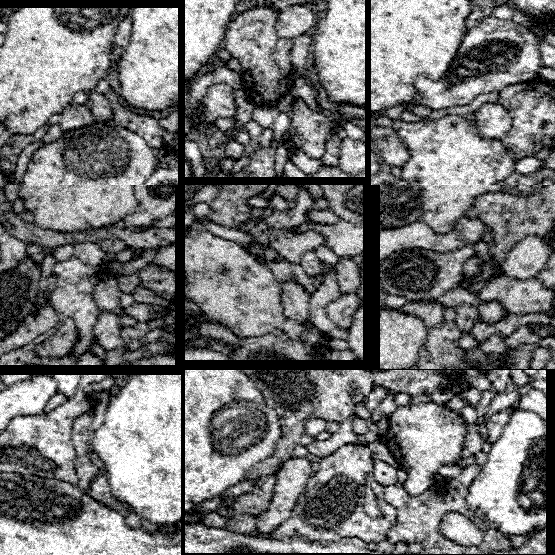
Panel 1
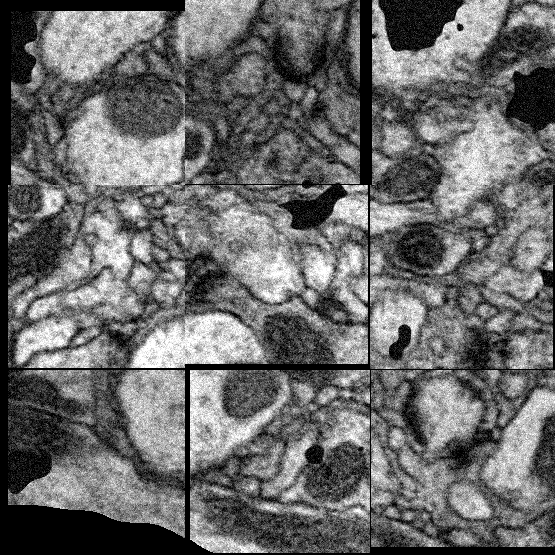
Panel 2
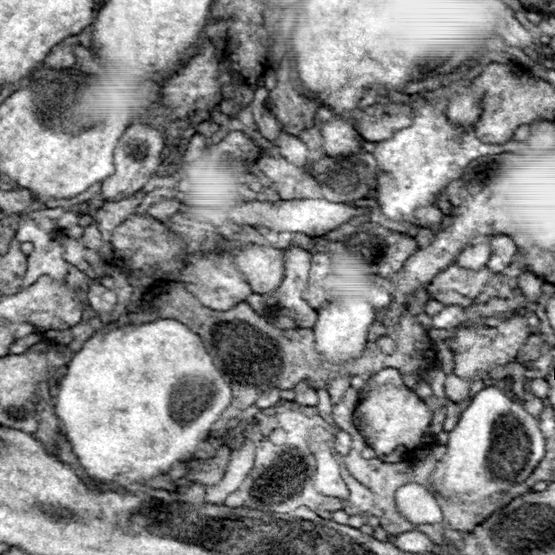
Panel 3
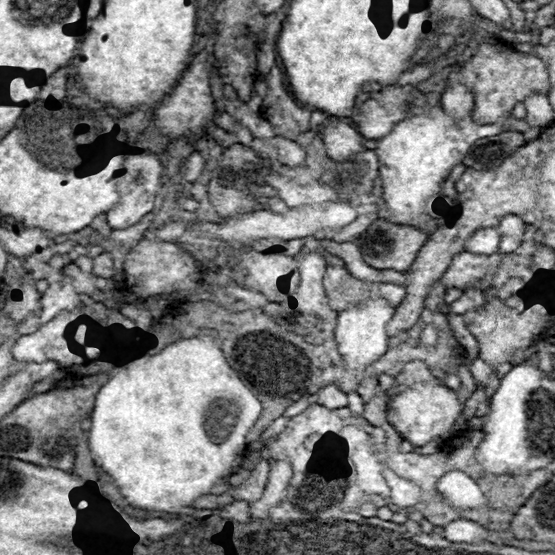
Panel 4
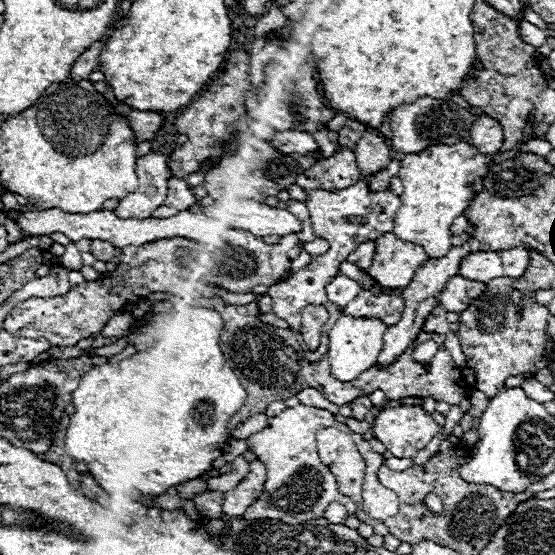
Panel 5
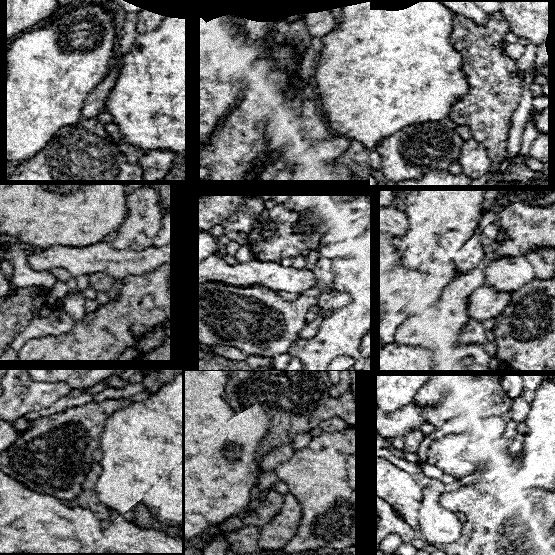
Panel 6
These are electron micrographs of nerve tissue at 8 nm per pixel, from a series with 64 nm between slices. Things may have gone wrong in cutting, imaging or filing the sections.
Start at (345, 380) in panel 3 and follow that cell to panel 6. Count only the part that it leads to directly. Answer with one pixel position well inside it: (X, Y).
(412, 440)

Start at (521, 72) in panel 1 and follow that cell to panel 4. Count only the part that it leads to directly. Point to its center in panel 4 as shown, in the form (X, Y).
(446, 11)

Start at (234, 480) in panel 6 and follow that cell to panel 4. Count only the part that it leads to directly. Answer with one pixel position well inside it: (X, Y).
(169, 426)

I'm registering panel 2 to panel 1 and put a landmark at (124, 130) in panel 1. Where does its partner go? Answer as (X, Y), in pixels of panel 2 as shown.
(176, 85)

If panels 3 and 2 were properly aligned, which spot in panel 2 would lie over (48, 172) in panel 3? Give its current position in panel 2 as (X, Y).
(118, 177)

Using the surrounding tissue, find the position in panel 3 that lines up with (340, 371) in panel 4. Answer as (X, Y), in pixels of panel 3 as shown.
(314, 369)

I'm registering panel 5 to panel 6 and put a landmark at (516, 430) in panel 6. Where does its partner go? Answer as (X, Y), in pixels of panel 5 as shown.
(473, 423)

